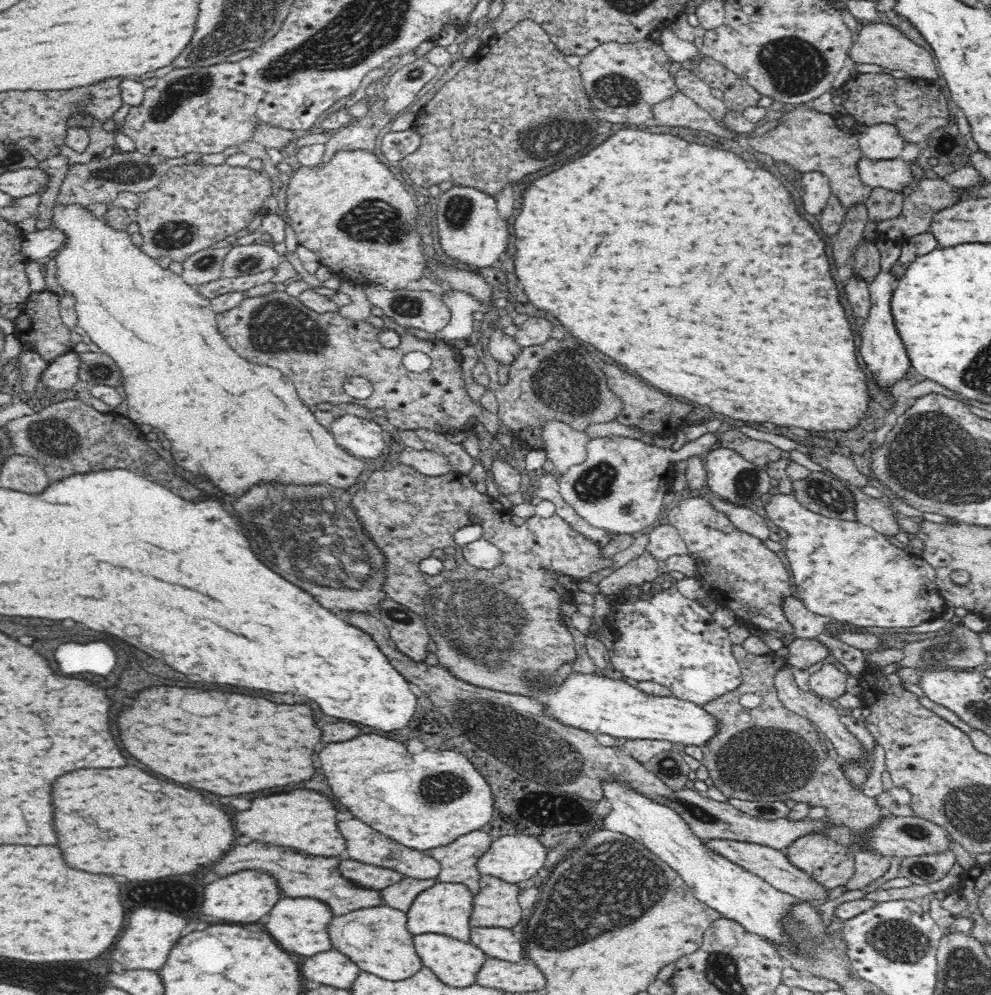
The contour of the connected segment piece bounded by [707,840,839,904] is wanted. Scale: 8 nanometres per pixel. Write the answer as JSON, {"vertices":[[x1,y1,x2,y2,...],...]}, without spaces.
{"vertices":[[708,840,707,845,714,850,714,852,721,854,724,858,730,860,730,862,734,862,734,864,757,874,760,878,763,878,766,882,774,886,776,890,781,890,783,893,795,896,796,898,799,898,799,900,818,904,831,900,839,893,838,890,828,890,827,888,824,888,822,884,816,882,803,870,794,866,784,852,770,848,769,846,730,840]]}

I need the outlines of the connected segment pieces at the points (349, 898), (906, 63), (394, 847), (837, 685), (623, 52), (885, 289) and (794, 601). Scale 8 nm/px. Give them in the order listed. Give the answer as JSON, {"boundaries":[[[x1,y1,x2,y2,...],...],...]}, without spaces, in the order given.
{"boundaries":[[[252,842,248,846,236,846,234,850,230,850,220,862,214,864,214,872,218,872,220,876,228,876,240,870,250,870,250,868,262,868,266,872,270,872,282,890,282,896,292,896,292,898,318,898,322,902,326,902,332,908,334,916,342,916,352,912,354,908,370,908,370,906,380,906,382,904,382,896,378,890,366,890,366,888,358,888,354,890,354,884,346,878,342,878,340,870,340,860,338,858,322,858,322,856,306,856,298,850,286,850,284,846,268,846,268,844,260,844,260,842]],[[863,22,862,29,854,34,853,44,848,52,848,64,851,68,860,64,877,64,892,71,903,70,910,77,934,81,938,78,934,57,929,49,916,45,890,23]],[[358,818,352,820,342,820,338,822,338,828,342,832,342,836,346,838,346,850,348,856,364,862,364,864,374,864,374,866,382,866,382,868,392,868,398,870,404,876,410,878,418,878,418,880,426,880,426,878,436,878,440,872,441,864,435,858,424,854,425,851,420,851,407,846,398,846,398,842,386,838,384,834,380,834,378,830,372,830,368,824,364,824]],[[832,660,810,674,810,687,818,697,838,699,846,693,845,670]],[[646,38,628,44,614,41,604,42,581,57,577,68,581,73,581,79,595,116,606,122,614,122,614,124,644,124,648,118,652,118,650,108,654,104,670,98,672,94,678,92,674,79,670,75,672,62,673,60,666,55,666,51,662,50,657,40,651,41]],[[882,240,877,241,877,246,880,253,880,267,879,274,869,282,870,293,870,312,866,316,864,322,864,328,862,328,862,344,860,344,860,356,862,360,866,362,868,370,872,372,874,380,880,382,880,386,884,386,884,390,888,390,898,380,904,378,908,366,910,366,910,360,906,356,906,350,904,350,904,344,894,328,894,318,892,318,892,312,890,312,890,300,892,298,892,292,896,288,897,280,892,275,892,268,894,264,900,258,901,246,894,243,894,240]],[[794,595,782,596,782,611,788,622,792,623,792,630,795,638,817,638,819,634,824,633,824,628,828,624,838,622,828,616,814,614,806,607,804,603,798,600]]]}

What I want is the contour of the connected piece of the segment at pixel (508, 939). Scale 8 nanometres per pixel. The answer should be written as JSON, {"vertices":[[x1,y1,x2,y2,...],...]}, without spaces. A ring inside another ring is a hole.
{"vertices":[[472,927,470,943,481,948,488,957,508,962,521,962,526,959,522,952,524,941,514,935,512,929,502,927]]}

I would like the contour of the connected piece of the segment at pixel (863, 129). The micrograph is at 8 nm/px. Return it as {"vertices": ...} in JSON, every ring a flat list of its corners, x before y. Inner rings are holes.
{"vertices":[[892,124,858,125,857,144,863,156,874,160,899,158,904,148,904,137]]}

